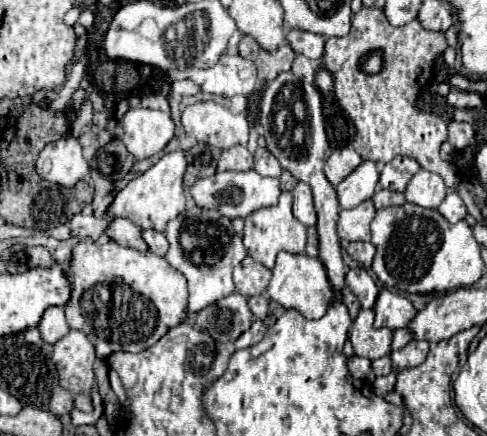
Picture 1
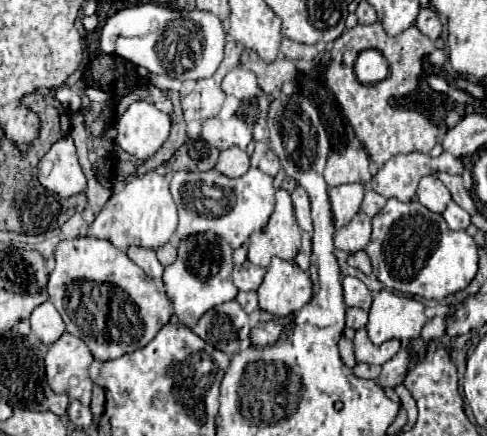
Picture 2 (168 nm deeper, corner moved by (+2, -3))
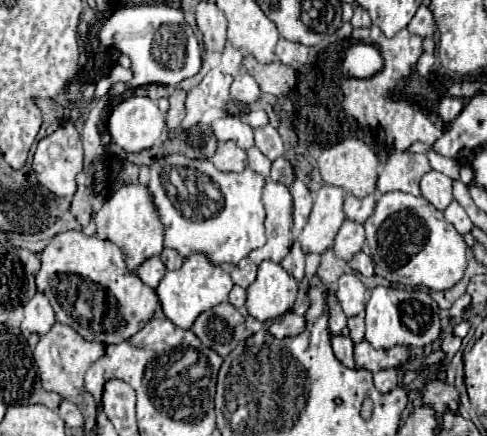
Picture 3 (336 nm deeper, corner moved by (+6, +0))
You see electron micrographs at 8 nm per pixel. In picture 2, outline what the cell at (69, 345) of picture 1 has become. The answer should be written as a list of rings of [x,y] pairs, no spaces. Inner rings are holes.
[[[62,333],[62,337],[50,345],[44,357],[48,385],[54,393],[66,393],[70,399],[90,405],[92,381],[88,367],[92,361],[94,357],[82,339]]]

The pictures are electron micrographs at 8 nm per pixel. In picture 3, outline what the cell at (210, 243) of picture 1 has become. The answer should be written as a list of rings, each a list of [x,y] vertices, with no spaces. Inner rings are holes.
[[[194,252],[188,258],[184,258],[184,264],[180,270],[164,274],[164,278],[160,280],[160,284],[156,288],[156,294],[160,298],[166,318],[172,320],[176,326],[188,330],[202,312],[210,310],[212,306],[216,306],[220,302],[226,302],[232,286],[234,286],[234,282],[230,280],[228,272],[224,272],[218,264],[212,264],[206,254]]]

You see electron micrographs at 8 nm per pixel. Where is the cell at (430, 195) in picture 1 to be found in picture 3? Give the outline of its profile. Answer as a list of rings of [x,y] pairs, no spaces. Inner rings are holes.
[[[430,170],[420,180],[420,192],[436,210],[446,210],[452,202],[452,178]]]

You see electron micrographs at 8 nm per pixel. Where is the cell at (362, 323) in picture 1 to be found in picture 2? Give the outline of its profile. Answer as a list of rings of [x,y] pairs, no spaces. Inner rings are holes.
[[[358,329],[356,337],[354,337],[354,353],[356,353],[356,361],[362,363],[370,363],[370,365],[384,365],[386,361],[390,361],[398,351],[400,351],[400,341],[392,339],[382,343],[380,347],[376,347],[370,339],[366,329]]]

